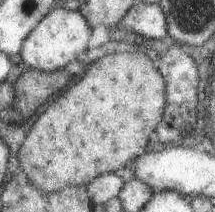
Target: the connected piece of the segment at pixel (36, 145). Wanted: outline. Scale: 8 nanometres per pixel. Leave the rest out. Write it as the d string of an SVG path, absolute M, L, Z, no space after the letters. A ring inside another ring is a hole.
M139 52L107 53L84 71L79 83L40 112L17 152L18 167L27 173L33 187L48 194L65 185L87 185L97 175L125 167L149 148L156 127L161 123L164 107L165 82L155 61Z

